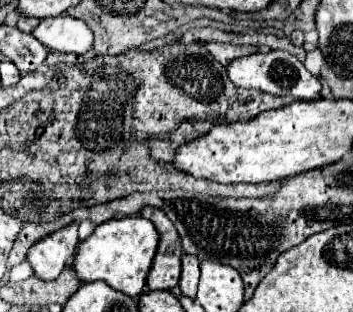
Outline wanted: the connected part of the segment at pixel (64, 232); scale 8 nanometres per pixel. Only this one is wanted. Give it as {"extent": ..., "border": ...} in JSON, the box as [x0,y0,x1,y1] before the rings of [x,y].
{"extent":[28,222,78,280],"border":[[[72,222],[44,238],[40,238],[28,250],[28,262],[34,268],[34,274],[44,280],[54,280],[74,256],[78,244],[78,224]]]}

